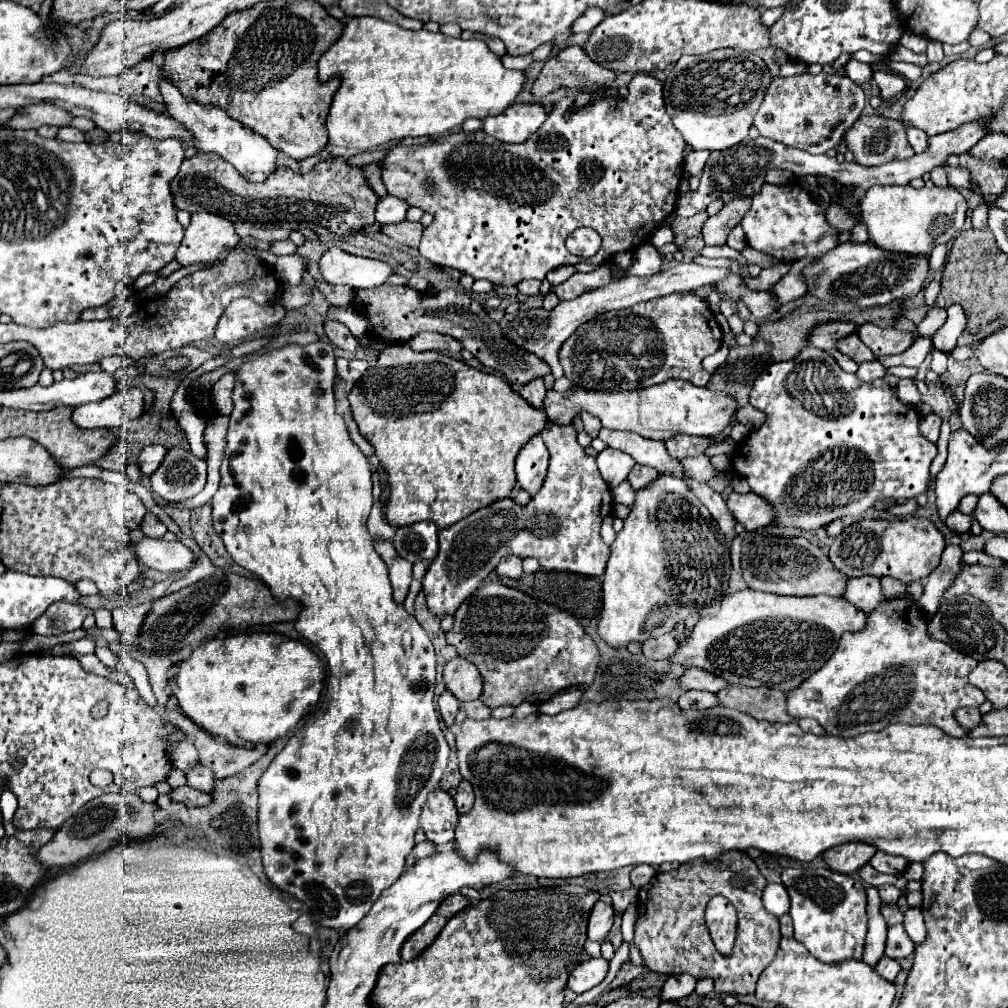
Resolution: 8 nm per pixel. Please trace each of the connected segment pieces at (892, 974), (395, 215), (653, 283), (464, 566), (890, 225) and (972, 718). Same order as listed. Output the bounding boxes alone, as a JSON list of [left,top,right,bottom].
[[876,956,900,982],[376,196,408,224],[498,262,732,379],[422,424,614,616],[860,186,966,256],[954,708,982,730]]

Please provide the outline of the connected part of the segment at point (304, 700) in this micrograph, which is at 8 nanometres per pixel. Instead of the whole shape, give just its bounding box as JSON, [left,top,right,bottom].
[172,634,324,744]

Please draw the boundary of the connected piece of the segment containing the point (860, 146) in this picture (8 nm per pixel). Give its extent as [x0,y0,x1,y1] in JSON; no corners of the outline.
[844,116,914,166]

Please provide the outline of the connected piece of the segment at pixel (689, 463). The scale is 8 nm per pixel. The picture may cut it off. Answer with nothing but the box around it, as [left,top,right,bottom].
[680,454,716,482]

